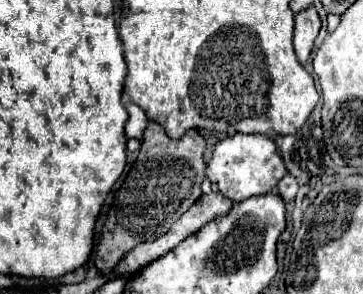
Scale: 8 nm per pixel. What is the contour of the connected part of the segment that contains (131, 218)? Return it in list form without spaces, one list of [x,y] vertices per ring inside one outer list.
[[[147,124],[141,152],[131,166],[131,174],[127,174],[117,192],[99,238],[95,266],[101,274],[111,274],[119,260],[137,244],[163,236],[171,224],[175,224],[193,206],[201,196],[201,182],[205,178],[205,146],[207,142],[199,130],[189,130],[183,138],[173,140],[165,134],[161,124]]]

